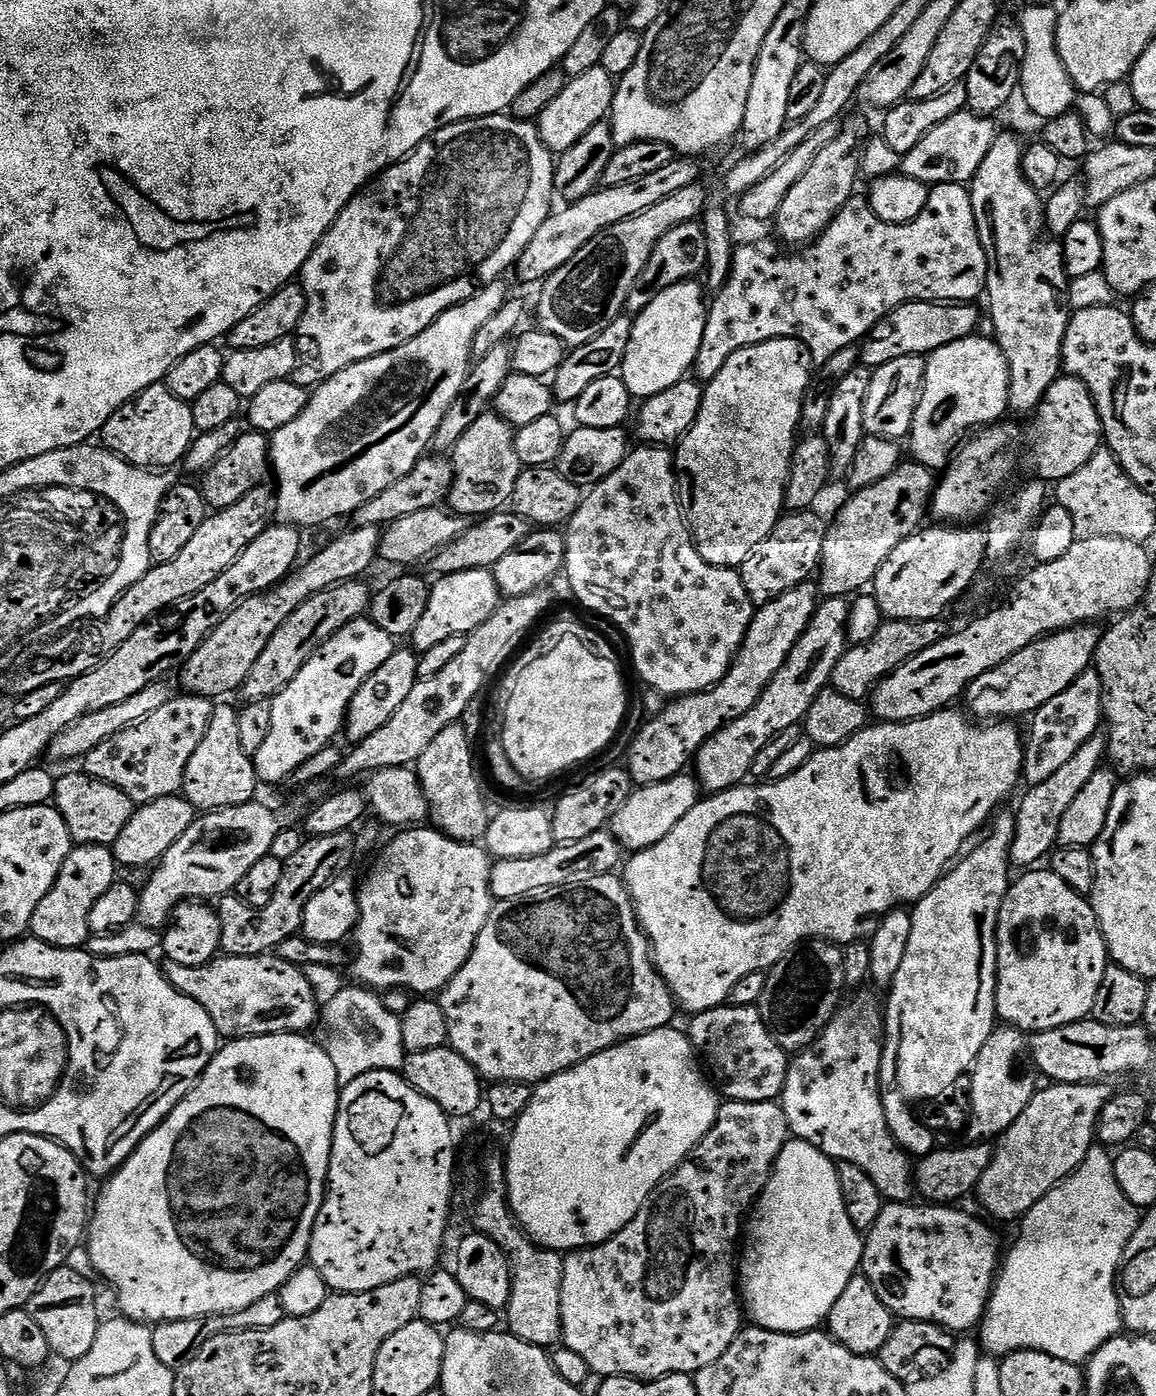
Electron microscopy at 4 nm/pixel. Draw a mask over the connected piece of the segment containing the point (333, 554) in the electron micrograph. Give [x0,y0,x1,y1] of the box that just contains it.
[179,526,382,698]

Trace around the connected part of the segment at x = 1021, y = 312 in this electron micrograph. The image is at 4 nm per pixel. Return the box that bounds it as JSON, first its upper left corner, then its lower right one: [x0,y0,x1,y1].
[970,135,1070,417]

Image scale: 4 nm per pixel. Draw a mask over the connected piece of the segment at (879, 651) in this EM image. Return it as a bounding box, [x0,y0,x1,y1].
[830,619,950,701]

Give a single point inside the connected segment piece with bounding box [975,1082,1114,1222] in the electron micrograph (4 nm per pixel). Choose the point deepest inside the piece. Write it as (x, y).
(1046, 1143)

